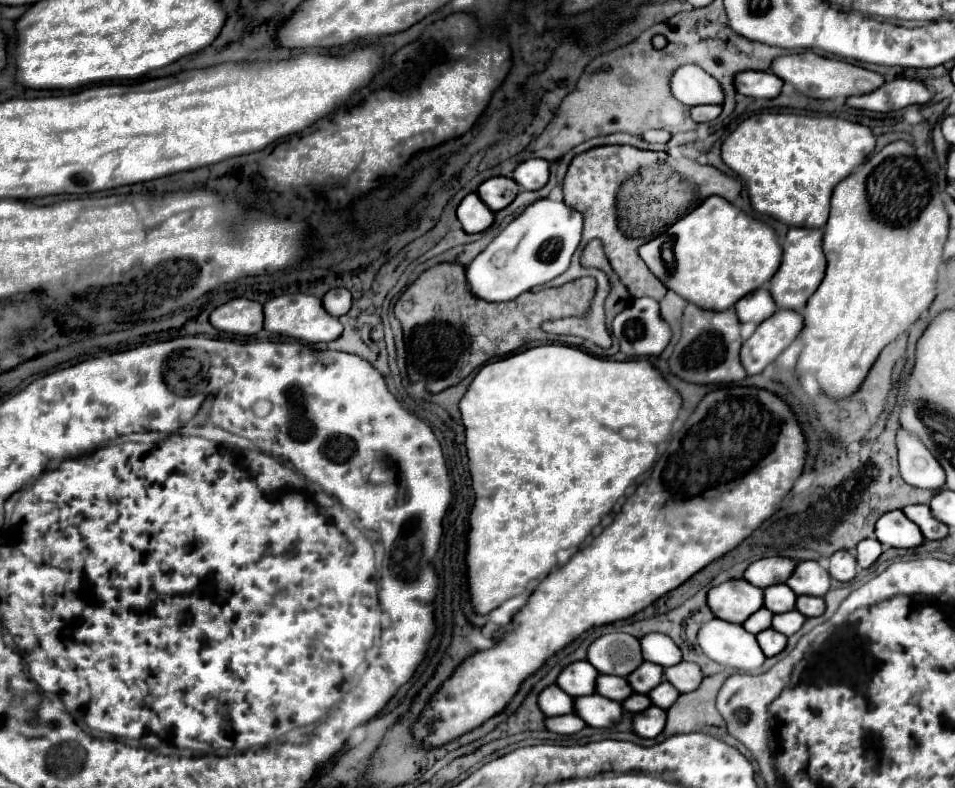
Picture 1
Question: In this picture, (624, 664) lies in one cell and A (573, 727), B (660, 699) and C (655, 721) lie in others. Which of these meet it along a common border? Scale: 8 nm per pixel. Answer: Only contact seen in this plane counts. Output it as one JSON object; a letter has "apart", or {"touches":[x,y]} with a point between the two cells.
{"A":"apart","B":"apart","C":"apart"}

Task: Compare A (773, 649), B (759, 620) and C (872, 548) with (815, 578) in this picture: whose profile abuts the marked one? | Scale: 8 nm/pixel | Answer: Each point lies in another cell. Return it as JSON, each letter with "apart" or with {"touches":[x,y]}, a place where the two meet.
{"A":"apart","B":"apart","C":"apart"}

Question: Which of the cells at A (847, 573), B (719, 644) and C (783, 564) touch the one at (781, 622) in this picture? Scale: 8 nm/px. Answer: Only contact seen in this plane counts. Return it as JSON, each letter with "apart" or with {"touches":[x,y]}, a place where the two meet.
{"A":"apart","B":"apart","C":"apart"}

